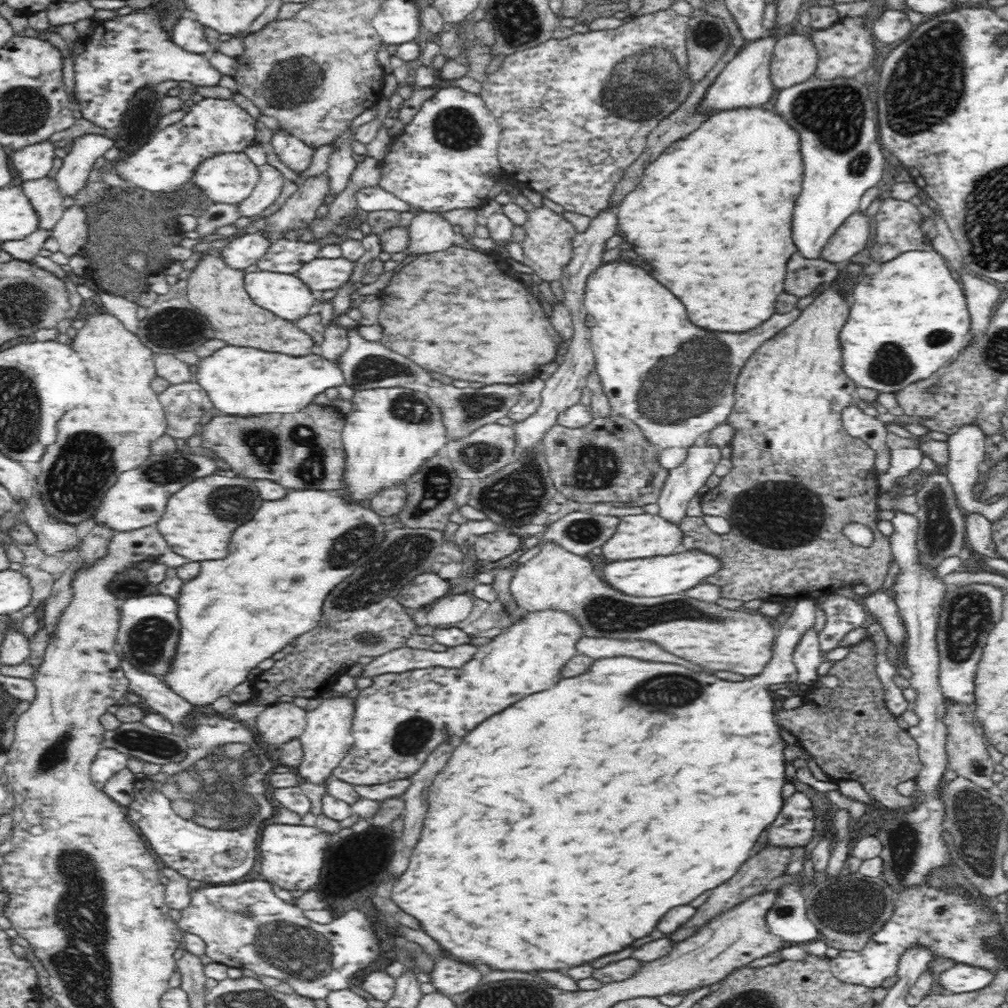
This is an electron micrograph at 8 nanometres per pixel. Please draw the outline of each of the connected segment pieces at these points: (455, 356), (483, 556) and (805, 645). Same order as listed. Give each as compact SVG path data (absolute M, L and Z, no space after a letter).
M452 246L441 252L433 254L424 254L406 262L403 268L389 280L387 286L380 291L380 299L383 301L379 315L379 325L383 328L381 343L390 350L408 357L413 363L422 367L434 376L449 376L454 380L466 380L466 382L482 382L485 386L498 384L517 384L525 383L534 379L534 374L538 373L538 366L552 362L556 358L556 346L558 342L562 342L563 338L558 336L558 332L554 330L554 326L550 324L550 320L546 318L548 311L543 308L528 290L522 286L519 279L516 282L506 282L506 272L513 274L513 270L506 264L503 259L496 255L479 252L470 248L462 248L460 246Z
M508 531L478 535L472 540L472 553L480 560L496 562L522 547L522 538Z
M808 626L806 632L802 634L800 642L797 642L791 657L798 672L796 680L798 684L812 686L818 680L816 671L823 663L820 645L818 631L814 627Z

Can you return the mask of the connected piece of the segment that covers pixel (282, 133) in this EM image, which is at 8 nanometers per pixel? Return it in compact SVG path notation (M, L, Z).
M280 126L272 130L270 148L287 164L294 172L302 172L310 166L312 153L315 151L311 146L304 144L299 138L291 135Z

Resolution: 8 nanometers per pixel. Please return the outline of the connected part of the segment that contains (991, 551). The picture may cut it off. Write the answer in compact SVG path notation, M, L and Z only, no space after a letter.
M969 513L965 521L965 542L973 552L979 552L990 558L1005 559L997 551L997 546L992 538L991 522L983 514Z

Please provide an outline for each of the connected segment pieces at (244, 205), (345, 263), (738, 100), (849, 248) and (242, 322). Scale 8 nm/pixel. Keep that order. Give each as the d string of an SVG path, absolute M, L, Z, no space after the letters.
M265 163L257 167L259 180L252 195L237 205L241 217L254 217L262 214L281 195L285 178L274 166Z
M343 257L316 258L303 264L295 275L301 278L311 290L324 292L341 287L349 280L352 272L354 272L354 261Z
M764 37L749 42L743 49L737 52L737 55L722 69L717 79L710 84L706 91L704 102L700 108L704 112L714 114L723 110L737 108L752 108L763 105L770 105L776 92L772 89L770 73L768 73L768 62L774 52L776 39Z
M858 209L837 229L838 232L833 232L834 236L829 239L820 257L843 265L865 248L870 236L870 221L868 216Z
M218 252L204 256L193 268L187 279L187 299L208 322L210 336L216 336L228 345L262 348L266 352L296 357L312 354L312 347L316 345L314 339L294 322L254 304L245 289L244 271L230 268Z

